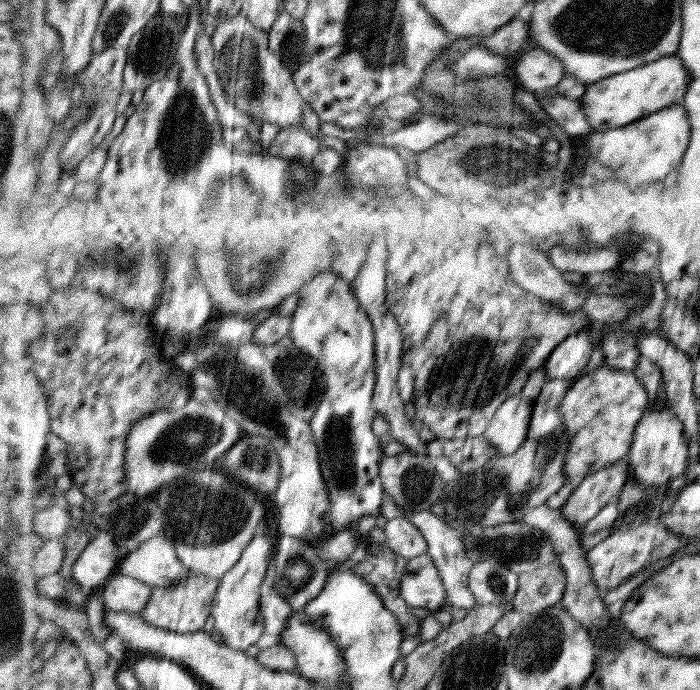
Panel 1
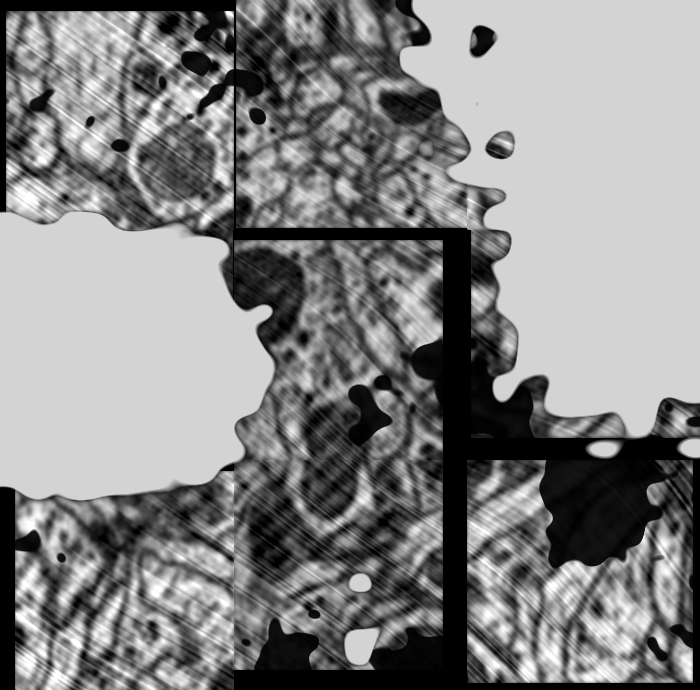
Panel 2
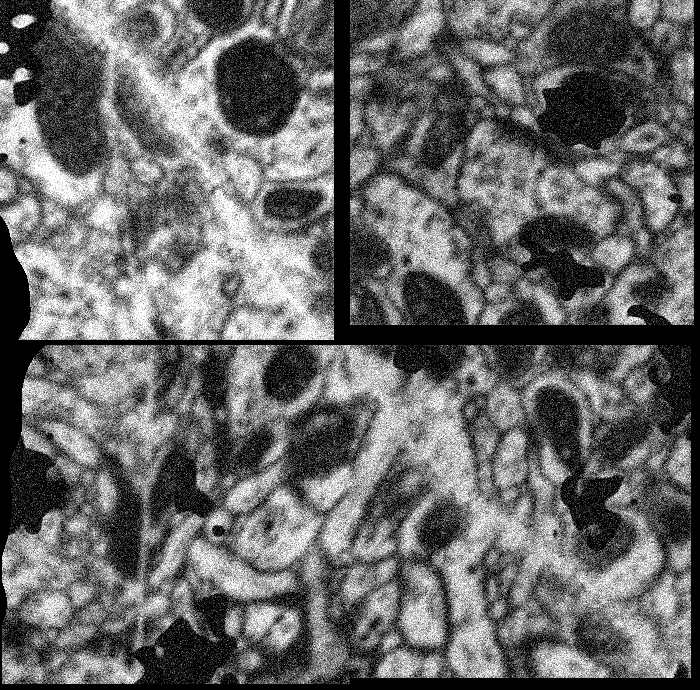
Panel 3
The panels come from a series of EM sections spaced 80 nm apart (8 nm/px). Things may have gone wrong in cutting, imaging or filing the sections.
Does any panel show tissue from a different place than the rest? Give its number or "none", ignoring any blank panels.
2

